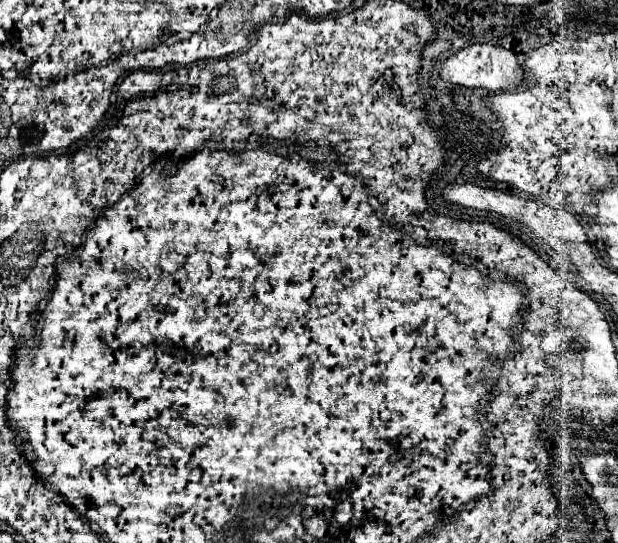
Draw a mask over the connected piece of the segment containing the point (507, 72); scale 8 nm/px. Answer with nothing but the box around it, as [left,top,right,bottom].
[440,44,526,92]

